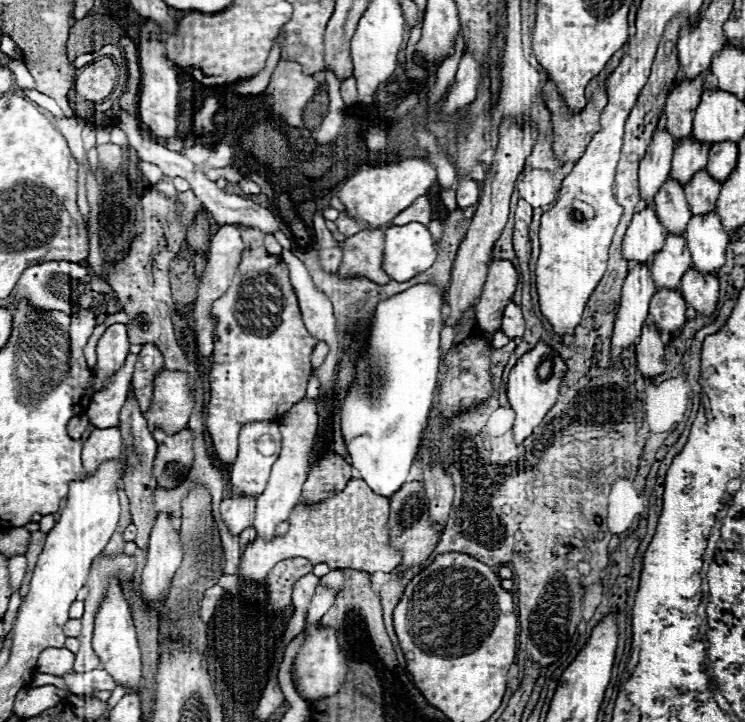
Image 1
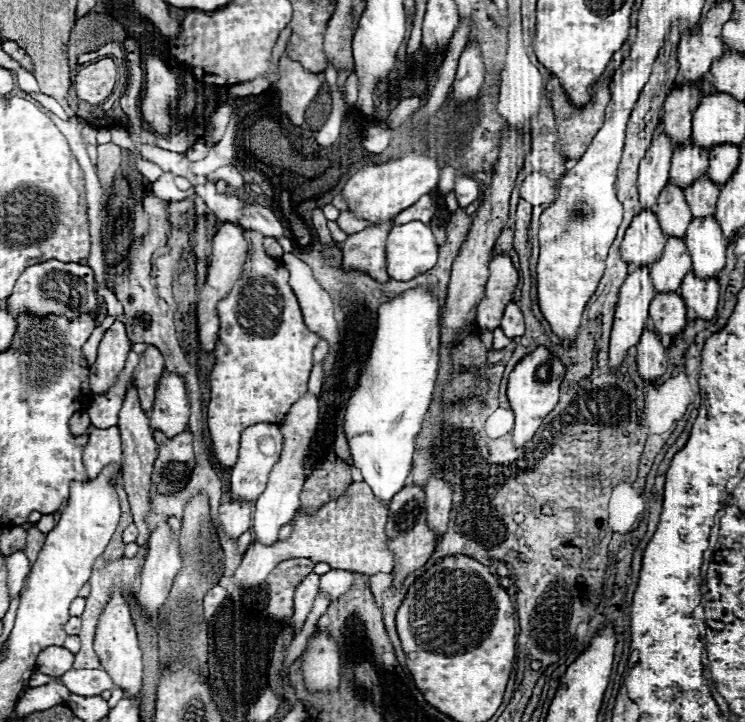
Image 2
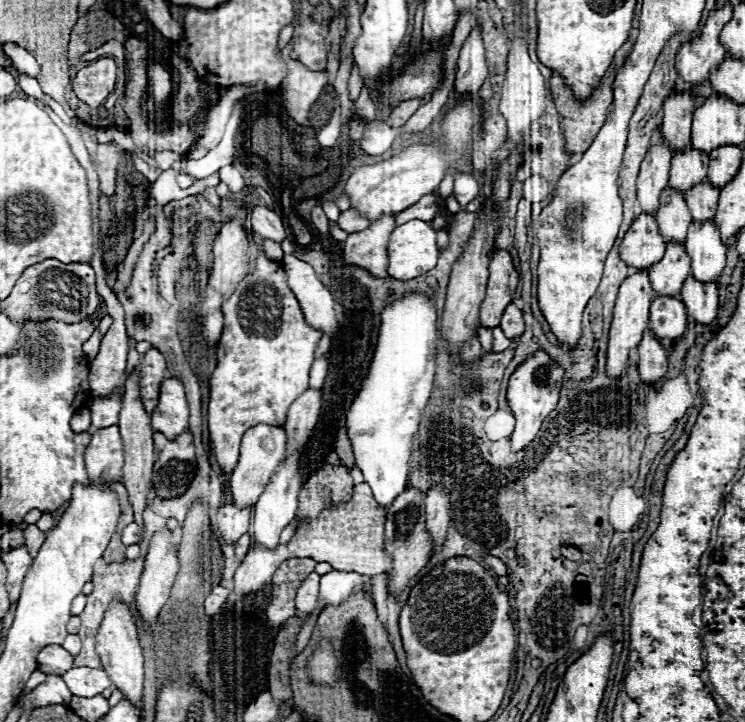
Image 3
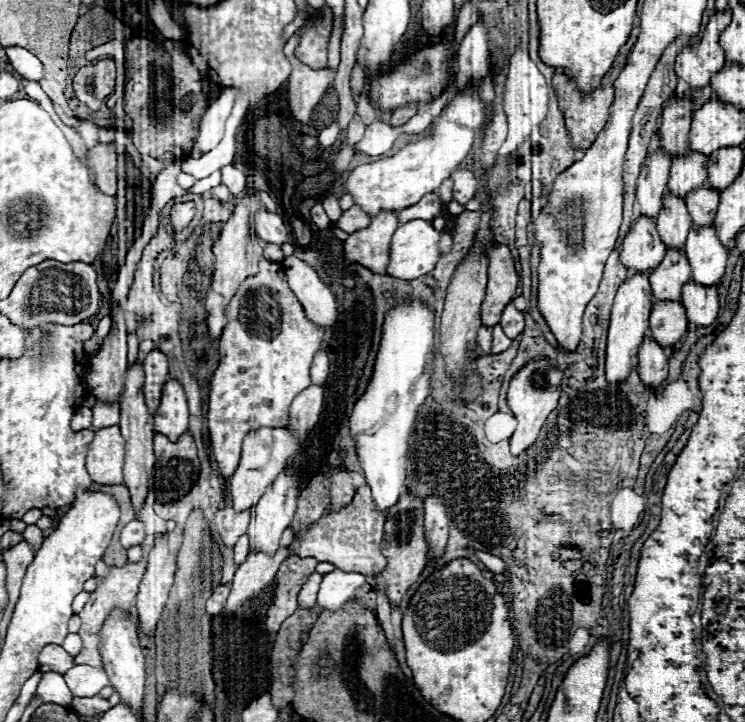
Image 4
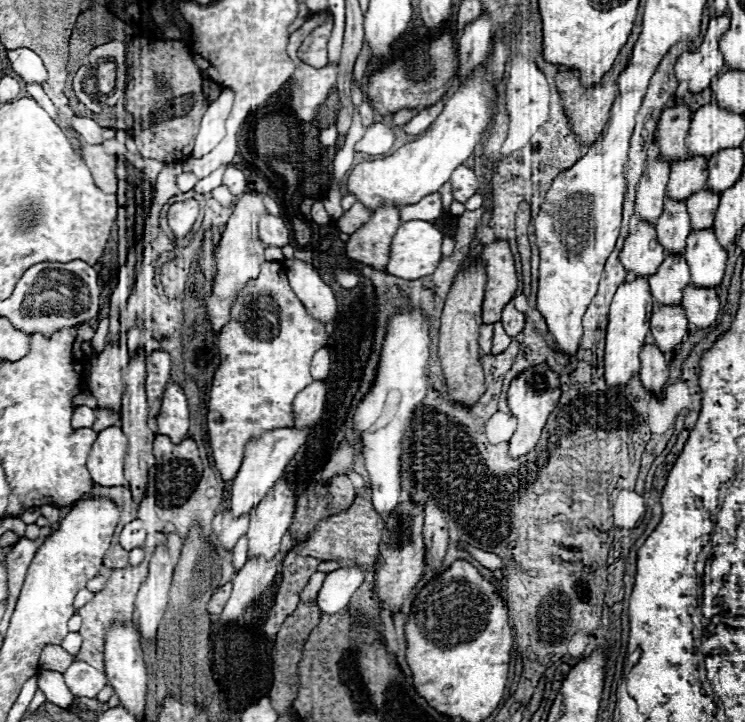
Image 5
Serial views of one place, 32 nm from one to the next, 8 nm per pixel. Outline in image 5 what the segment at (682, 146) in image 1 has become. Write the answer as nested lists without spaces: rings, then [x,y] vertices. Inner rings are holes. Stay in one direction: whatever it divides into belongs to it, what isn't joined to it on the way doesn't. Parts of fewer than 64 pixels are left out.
[[[704,156],[676,160],[676,164],[672,164],[666,194],[674,200],[686,200],[690,194],[702,190],[706,186],[706,180],[708,180],[708,172],[706,172]]]

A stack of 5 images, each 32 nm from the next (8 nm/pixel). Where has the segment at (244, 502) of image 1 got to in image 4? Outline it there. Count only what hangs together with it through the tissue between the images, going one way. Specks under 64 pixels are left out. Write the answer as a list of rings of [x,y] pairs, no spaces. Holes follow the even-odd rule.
[[[226,506],[214,516],[214,530],[220,536],[224,546],[234,546],[242,534],[246,534],[250,522],[250,510],[236,512],[232,506]]]

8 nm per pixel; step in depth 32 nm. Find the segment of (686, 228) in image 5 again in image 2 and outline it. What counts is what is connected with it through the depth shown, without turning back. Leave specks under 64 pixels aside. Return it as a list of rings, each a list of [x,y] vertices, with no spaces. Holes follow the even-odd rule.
[[[668,182],[660,196],[658,196],[658,206],[656,206],[656,216],[658,222],[664,230],[666,236],[676,236],[676,238],[684,238],[686,228],[692,220],[690,208],[684,200],[684,190],[676,188],[676,184]]]

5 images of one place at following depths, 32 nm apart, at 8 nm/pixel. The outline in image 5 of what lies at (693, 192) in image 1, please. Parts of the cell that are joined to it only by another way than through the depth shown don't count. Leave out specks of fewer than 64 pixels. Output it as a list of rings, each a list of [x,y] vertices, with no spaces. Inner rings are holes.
[[[700,190],[700,192],[694,192],[686,200],[688,214],[690,214],[694,230],[712,228],[714,214],[716,214],[716,208],[718,208],[718,198],[720,196],[714,194],[714,192],[710,192],[710,190]]]

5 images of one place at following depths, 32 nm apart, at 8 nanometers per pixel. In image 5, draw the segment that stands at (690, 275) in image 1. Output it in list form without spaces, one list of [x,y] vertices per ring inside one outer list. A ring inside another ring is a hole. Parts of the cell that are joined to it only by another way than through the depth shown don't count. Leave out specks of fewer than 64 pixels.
[[[688,284],[688,288],[684,288],[682,308],[692,328],[708,328],[720,314],[720,300],[714,288],[696,288]]]

